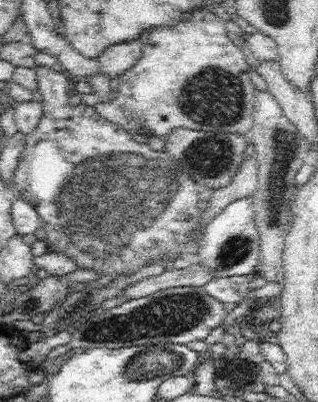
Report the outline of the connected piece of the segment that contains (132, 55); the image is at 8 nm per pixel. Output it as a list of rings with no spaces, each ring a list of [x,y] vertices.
[[[139,37],[129,43],[110,45],[102,54],[98,55],[99,73],[109,78],[122,76],[128,72],[142,56],[143,44]]]

